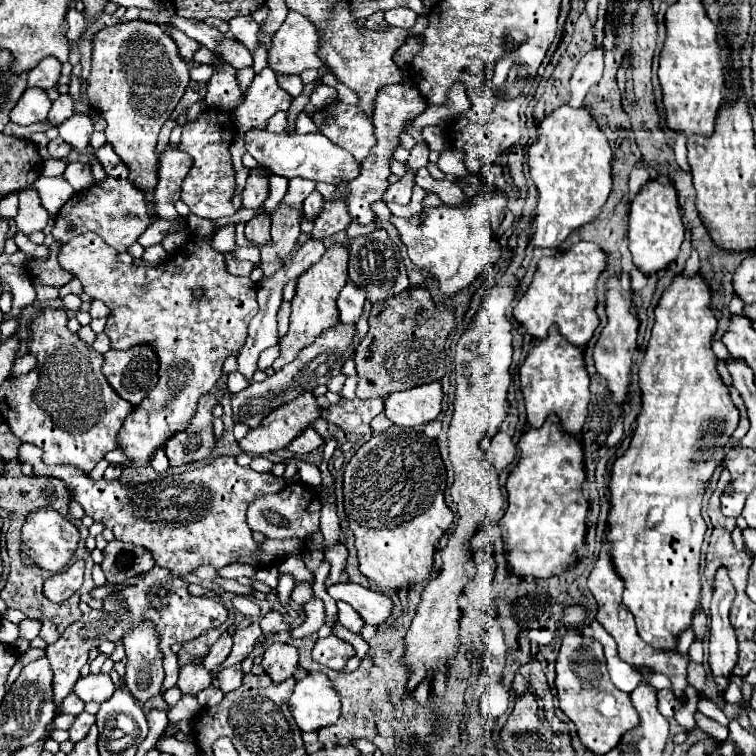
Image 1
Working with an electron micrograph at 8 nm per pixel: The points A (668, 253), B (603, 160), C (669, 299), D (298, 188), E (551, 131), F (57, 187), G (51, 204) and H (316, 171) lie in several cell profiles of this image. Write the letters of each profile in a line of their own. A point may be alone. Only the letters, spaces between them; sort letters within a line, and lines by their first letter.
A
B E
C
D
F G
H

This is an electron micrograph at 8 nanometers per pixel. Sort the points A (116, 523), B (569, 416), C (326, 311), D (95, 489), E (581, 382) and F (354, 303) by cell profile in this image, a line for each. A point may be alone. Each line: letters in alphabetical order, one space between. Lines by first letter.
A D
B E
C
F

